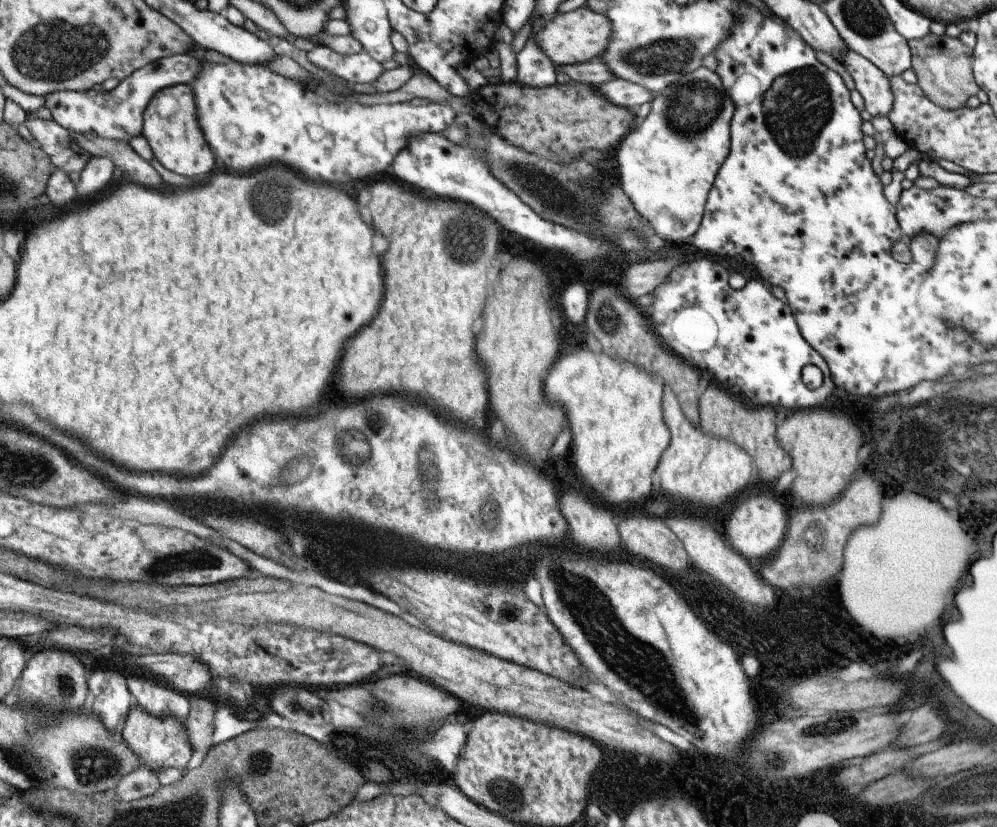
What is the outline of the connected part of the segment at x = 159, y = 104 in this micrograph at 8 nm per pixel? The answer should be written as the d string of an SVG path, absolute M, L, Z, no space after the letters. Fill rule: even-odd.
M190 84L164 88L151 99L144 112L142 135L158 162L181 176L207 176L215 168L216 154L200 124L194 88Z

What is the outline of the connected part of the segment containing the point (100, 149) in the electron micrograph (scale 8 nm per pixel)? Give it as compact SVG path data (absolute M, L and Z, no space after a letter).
M71 133L71 136L82 150L90 155L114 160L116 166L120 169L123 168L122 170L129 175L129 180L141 182L141 184L153 186L153 188L163 186L161 174L153 168L153 164L141 158L128 143L90 134Z

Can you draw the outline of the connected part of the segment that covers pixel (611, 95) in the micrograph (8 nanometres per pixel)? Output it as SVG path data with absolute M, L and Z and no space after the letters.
M614 78L612 81L591 85L613 104L628 108L632 113L643 103L650 103L654 94L639 83Z

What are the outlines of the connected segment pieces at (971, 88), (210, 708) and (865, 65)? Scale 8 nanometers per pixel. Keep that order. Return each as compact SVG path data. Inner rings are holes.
M927 33L918 39L909 39L907 44L911 56L910 67L917 78L916 85L933 104L957 110L964 106L969 96L979 90L972 75L972 49L967 48L958 38Z
M190 695L191 710L186 720L190 743L195 752L208 752L215 745L214 726L218 715L217 702L209 697Z
M845 49L838 62L847 70L854 89L864 102L864 109L873 116L886 116L891 108L889 79L874 64L860 54Z

